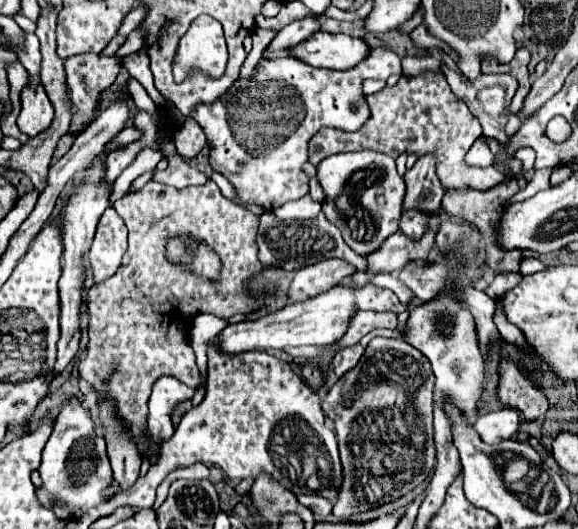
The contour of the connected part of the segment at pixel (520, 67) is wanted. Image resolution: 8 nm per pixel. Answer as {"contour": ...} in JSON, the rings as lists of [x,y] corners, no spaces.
{"contour":[[[519,47],[519,49],[517,49],[517,55],[515,55],[507,65],[501,65],[501,63],[485,63],[485,67],[481,67],[481,71],[487,73],[487,75],[507,73],[507,75],[513,75],[513,77],[517,79],[519,87],[517,87],[515,97],[513,97],[511,103],[509,103],[509,113],[517,113],[517,111],[521,109],[521,103],[523,103],[525,95],[529,93],[531,81],[529,81],[527,63],[529,63],[529,51],[527,51],[525,47]]]}

